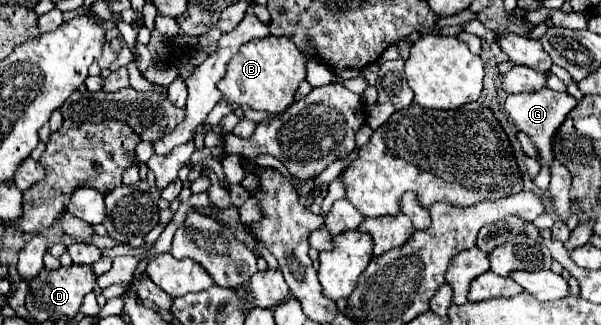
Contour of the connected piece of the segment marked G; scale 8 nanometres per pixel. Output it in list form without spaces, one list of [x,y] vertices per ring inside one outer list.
[[[543,89],[543,91],[535,91],[535,93],[517,93],[517,95],[507,95],[505,103],[503,103],[503,109],[505,113],[513,119],[515,127],[529,135],[529,139],[533,141],[539,157],[541,157],[541,163],[545,167],[551,169],[551,163],[553,163],[553,137],[559,129],[559,123],[563,123],[563,119],[567,117],[567,113],[577,105],[577,101],[569,95],[569,93],[559,93],[559,91],[551,91],[551,89]]]

